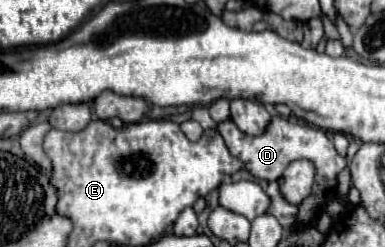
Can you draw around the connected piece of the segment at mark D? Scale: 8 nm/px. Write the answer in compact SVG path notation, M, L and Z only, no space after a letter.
M272 117L268 127L264 129L262 135L246 135L242 133L232 121L222 121L218 123L218 133L222 133L222 139L228 147L228 151L238 157L244 167L250 171L252 177L256 179L266 179L266 181L276 181L282 171L298 159L306 159L312 161L316 167L316 179L314 179L314 187L310 197L306 197L302 201L302 205L298 205L298 215L296 215L296 227L294 229L304 229L310 227L314 223L314 219L322 213L322 209L326 207L328 201L338 197L338 175L348 167L348 159L338 155L338 151L334 149L334 143L328 139L328 135L312 125L304 125L304 123L296 123L292 119L284 119L284 117Z

